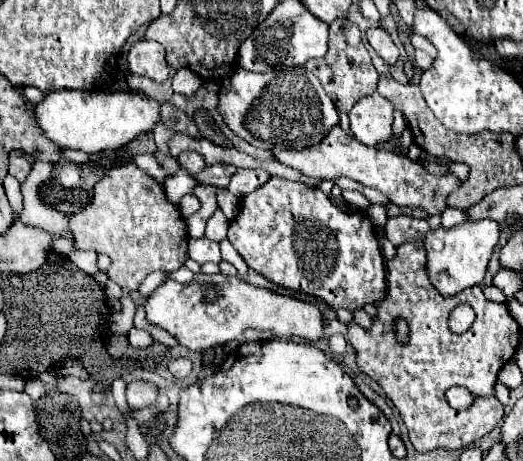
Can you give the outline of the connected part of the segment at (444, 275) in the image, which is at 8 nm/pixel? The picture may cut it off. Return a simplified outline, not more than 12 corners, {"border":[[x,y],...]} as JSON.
{"border":[[492,220],[424,236],[442,296],[480,286],[500,236]]}

